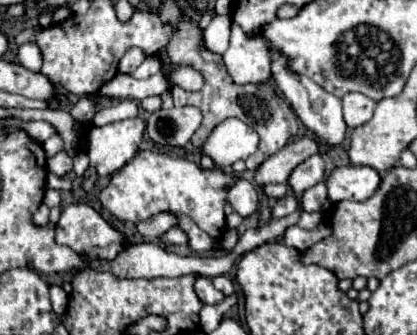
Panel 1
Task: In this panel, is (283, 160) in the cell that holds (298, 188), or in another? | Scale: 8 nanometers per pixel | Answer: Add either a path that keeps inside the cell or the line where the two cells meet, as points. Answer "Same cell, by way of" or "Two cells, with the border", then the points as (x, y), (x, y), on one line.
Two cells, with the border (288, 183), (291, 172), (301, 162), (305, 162), (313, 154), (319, 153)

